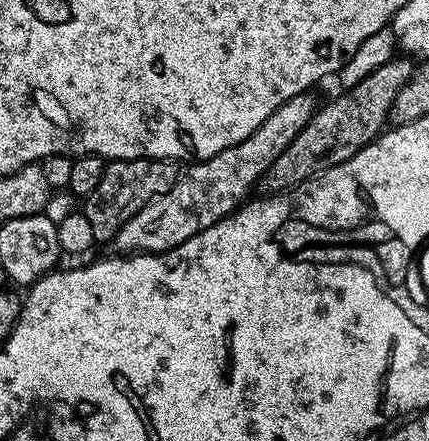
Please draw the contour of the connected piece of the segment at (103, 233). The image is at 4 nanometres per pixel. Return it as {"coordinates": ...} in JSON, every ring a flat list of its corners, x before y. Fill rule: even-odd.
{"coordinates":[[117,159,108,162,103,168,97,189,93,189,93,193,89,193,81,203,83,215,89,217,96,244,110,244,125,221,129,221,129,217,145,209,145,205,149,205,157,197,169,193,180,174,180,168,166,159]]}

